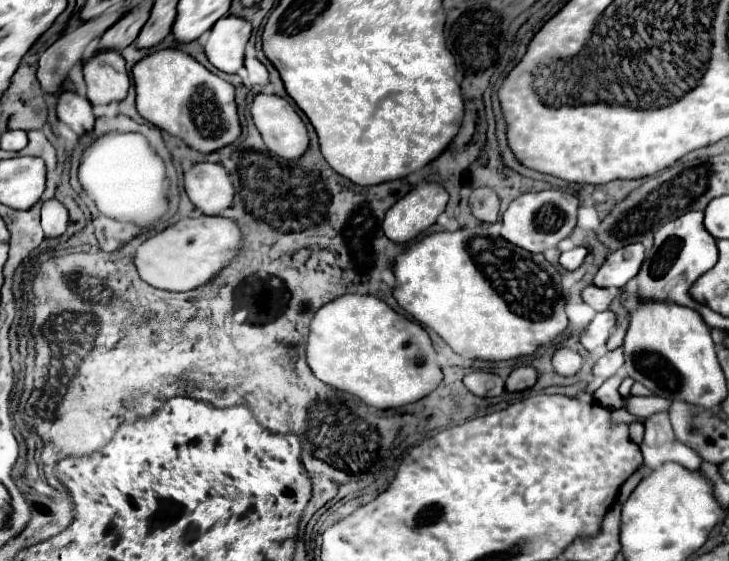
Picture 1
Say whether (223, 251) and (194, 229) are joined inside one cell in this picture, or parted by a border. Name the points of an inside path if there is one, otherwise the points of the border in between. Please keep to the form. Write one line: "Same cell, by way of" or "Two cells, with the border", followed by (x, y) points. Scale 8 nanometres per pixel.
Same cell, by way of (210, 238)

